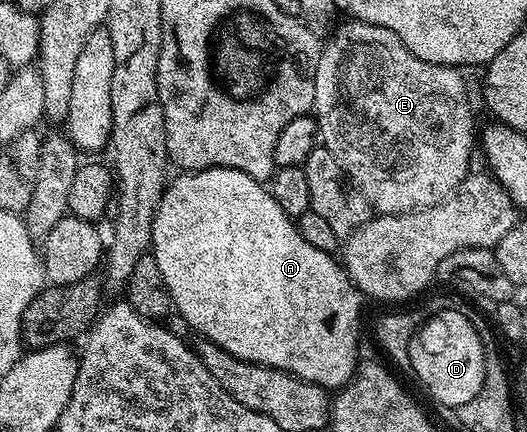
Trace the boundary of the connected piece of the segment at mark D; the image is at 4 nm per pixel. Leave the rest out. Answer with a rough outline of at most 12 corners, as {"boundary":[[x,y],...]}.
{"boundary":[[461,310],[410,340],[412,377],[441,406],[475,400],[485,352]]}

